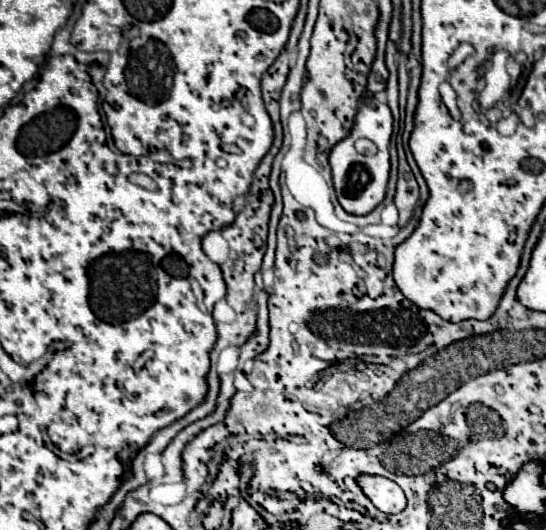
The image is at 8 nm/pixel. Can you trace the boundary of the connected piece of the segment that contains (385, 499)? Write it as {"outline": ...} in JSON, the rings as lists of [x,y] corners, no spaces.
{"outline":[[[362,476],[360,480],[364,494],[374,506],[386,514],[398,514],[406,508],[406,496],[398,484],[380,476]]]}

